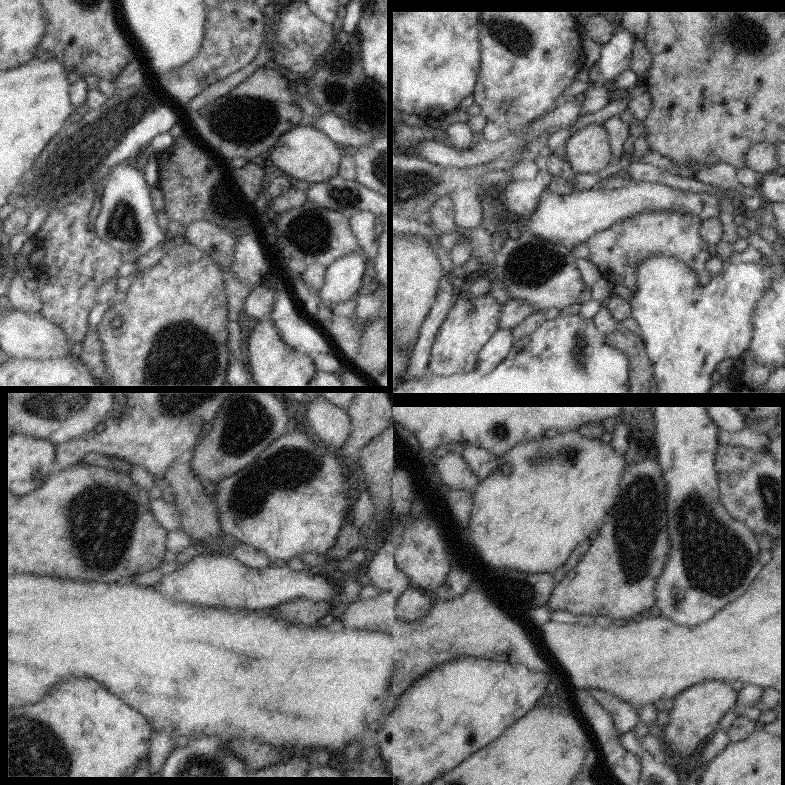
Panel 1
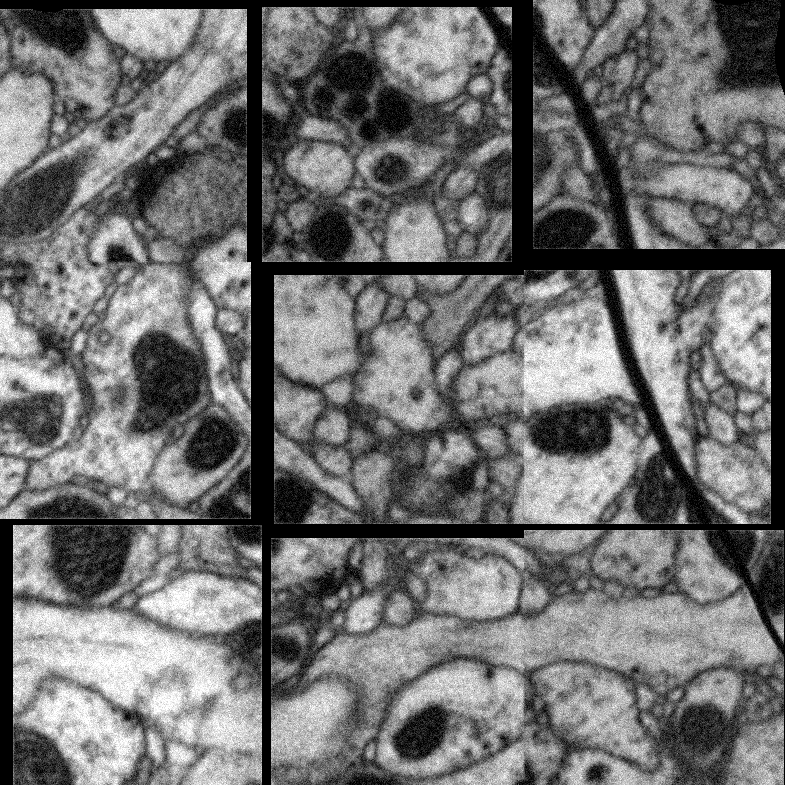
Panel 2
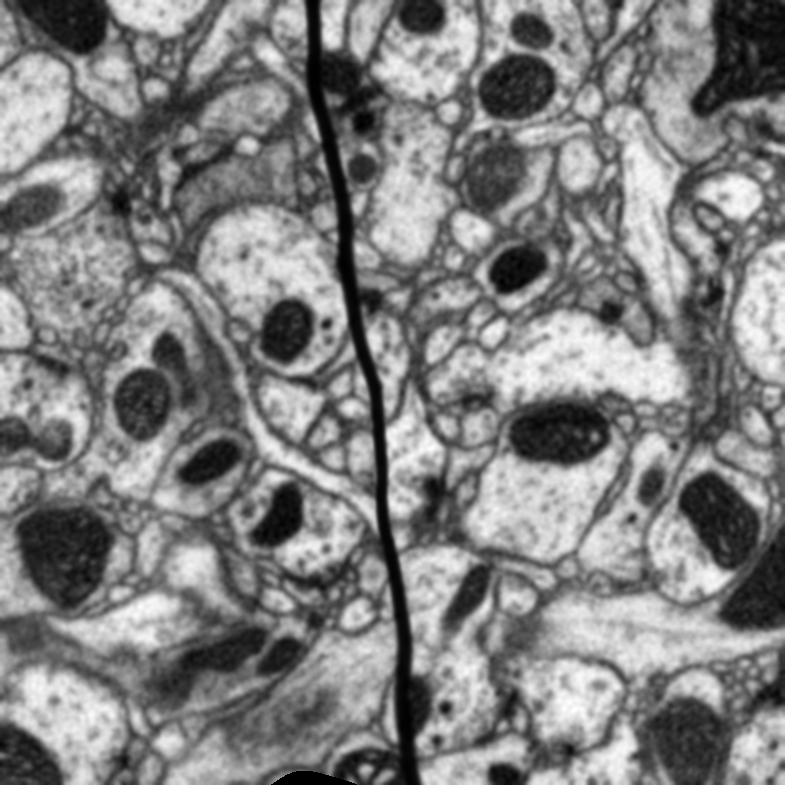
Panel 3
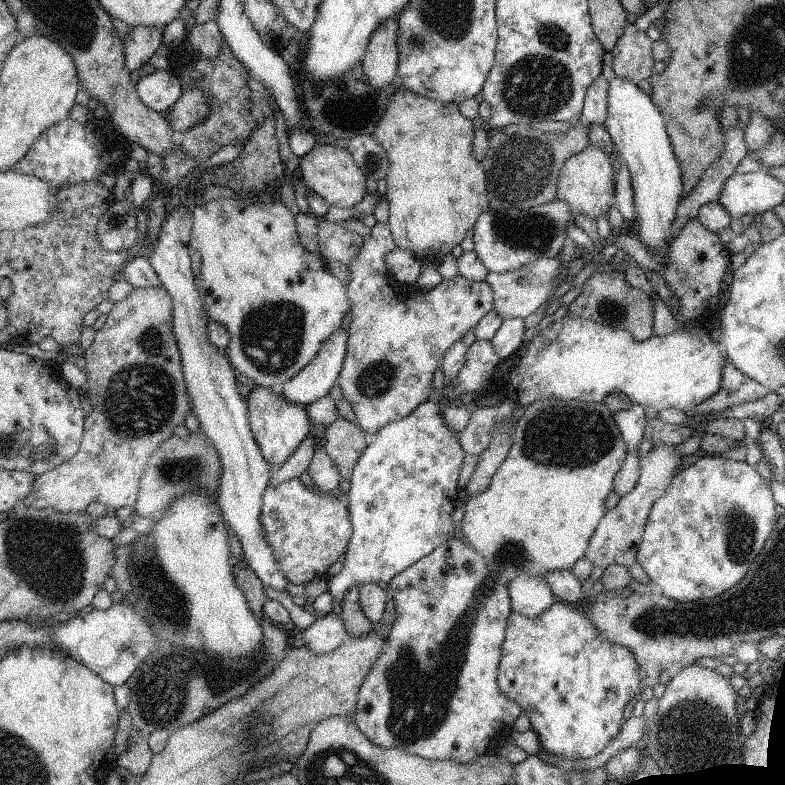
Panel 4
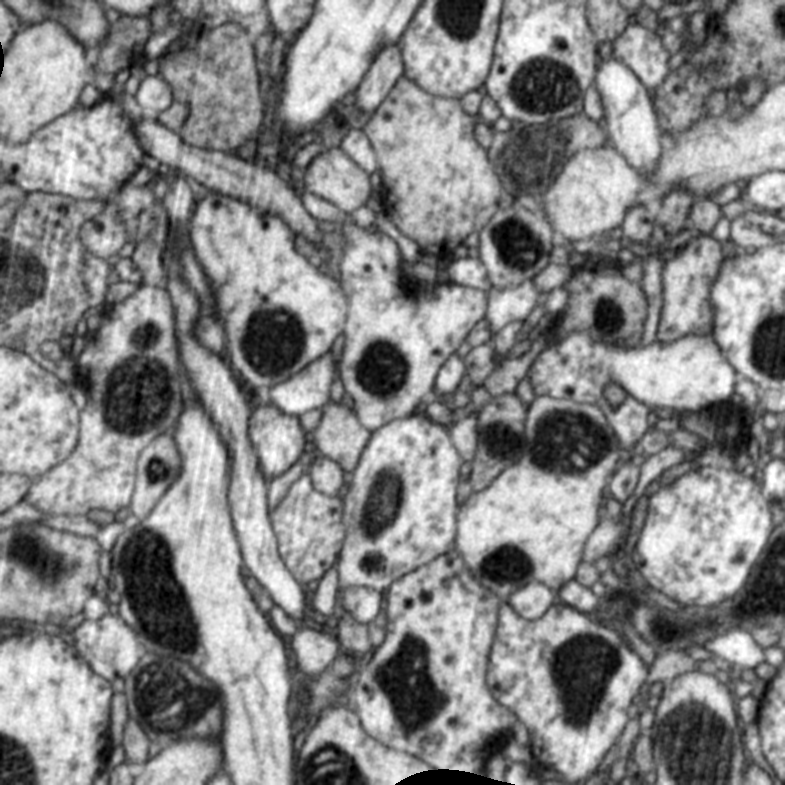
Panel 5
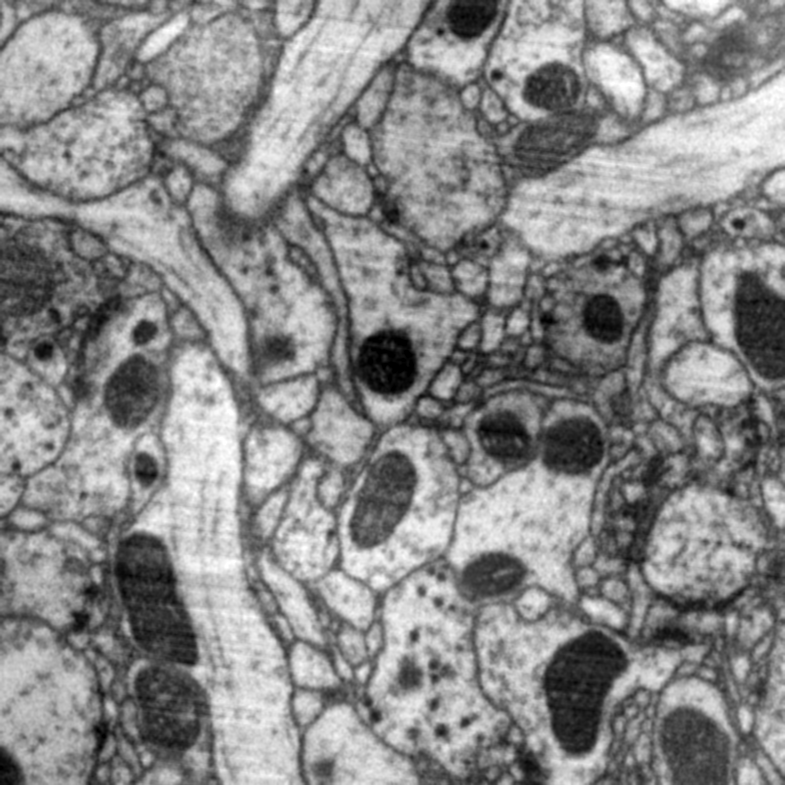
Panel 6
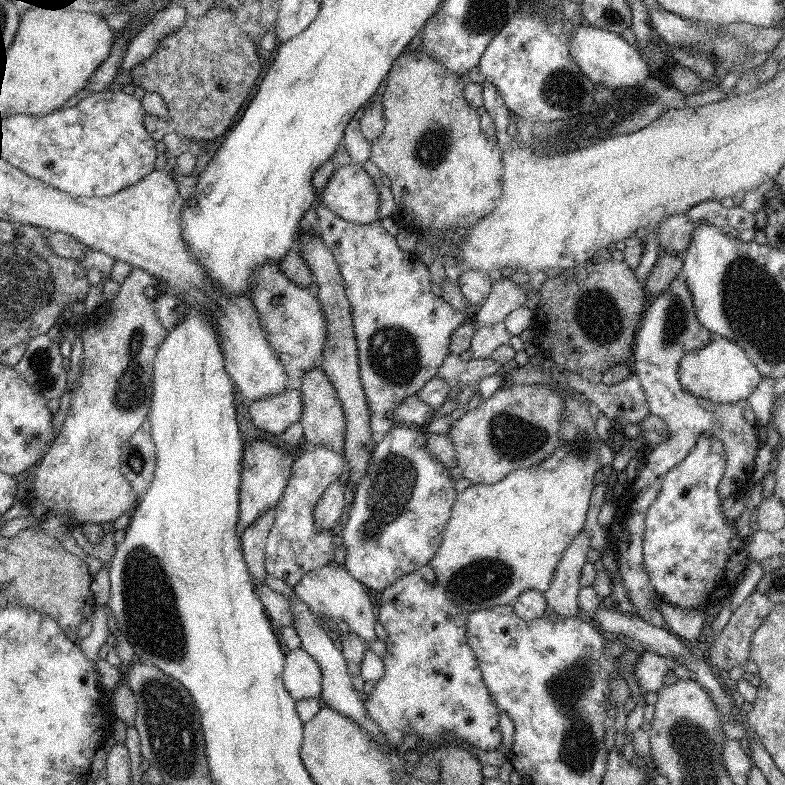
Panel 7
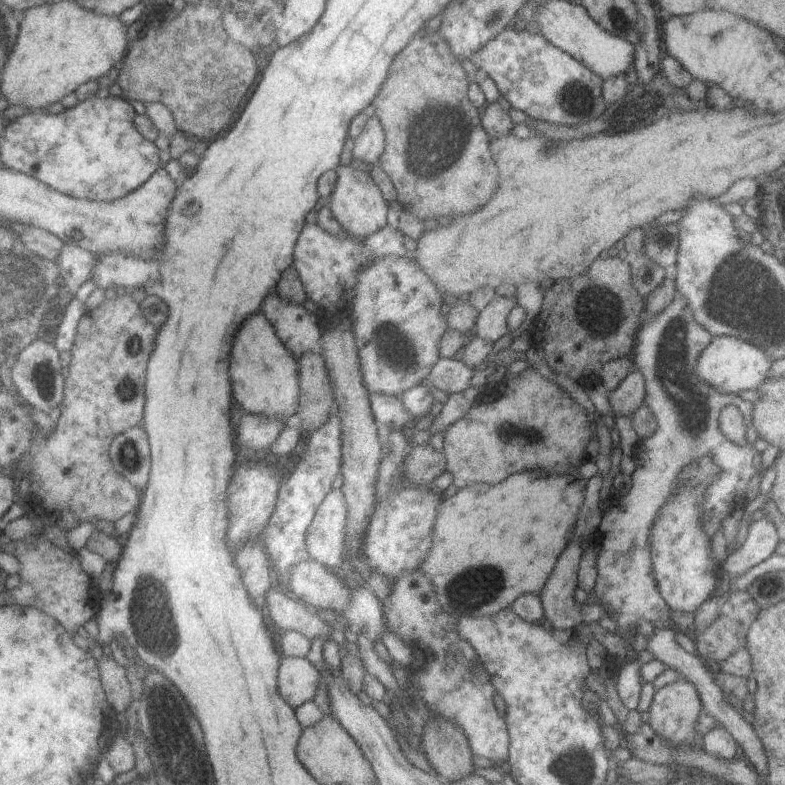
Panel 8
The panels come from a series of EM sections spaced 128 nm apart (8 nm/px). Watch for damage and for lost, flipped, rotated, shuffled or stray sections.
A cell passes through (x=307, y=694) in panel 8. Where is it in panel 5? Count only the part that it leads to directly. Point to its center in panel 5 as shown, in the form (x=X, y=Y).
(x=313, y=650)

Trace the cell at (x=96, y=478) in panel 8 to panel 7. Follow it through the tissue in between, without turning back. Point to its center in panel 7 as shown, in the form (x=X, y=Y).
(x=81, y=481)

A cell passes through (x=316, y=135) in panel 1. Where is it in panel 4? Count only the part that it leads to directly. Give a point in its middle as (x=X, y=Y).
(x=330, y=172)

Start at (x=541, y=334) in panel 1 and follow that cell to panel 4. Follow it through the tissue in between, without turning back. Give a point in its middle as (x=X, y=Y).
(x=577, y=360)

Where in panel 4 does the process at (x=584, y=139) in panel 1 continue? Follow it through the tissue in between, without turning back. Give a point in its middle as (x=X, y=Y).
(x=587, y=184)

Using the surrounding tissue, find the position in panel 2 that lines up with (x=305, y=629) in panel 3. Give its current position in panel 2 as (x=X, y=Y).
(x=303, y=643)

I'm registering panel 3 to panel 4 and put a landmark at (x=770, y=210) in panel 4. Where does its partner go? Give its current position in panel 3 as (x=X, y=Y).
(x=766, y=211)

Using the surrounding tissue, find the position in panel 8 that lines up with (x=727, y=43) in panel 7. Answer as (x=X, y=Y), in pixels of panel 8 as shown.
(x=727, y=43)

